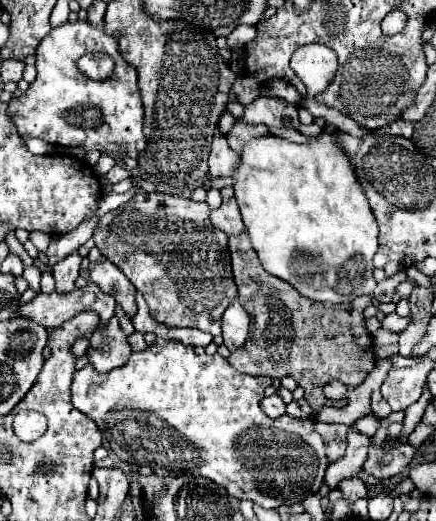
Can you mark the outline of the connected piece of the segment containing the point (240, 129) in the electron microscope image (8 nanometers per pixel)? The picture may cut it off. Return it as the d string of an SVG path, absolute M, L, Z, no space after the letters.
M237 121L237 123L233 125L233 129L227 133L227 141L229 141L229 147L231 147L235 153L241 155L243 145L245 145L247 141L259 139L259 137L267 137L267 135L271 135L271 133L269 133L269 129L267 129L265 125L253 125L253 127L251 127L251 125L245 125L245 123Z

